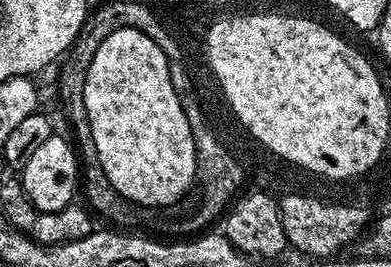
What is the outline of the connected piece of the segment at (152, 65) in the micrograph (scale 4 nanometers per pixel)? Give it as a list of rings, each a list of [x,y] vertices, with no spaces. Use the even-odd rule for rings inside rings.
[[[124,28],[103,38],[85,75],[83,102],[87,102],[91,138],[99,154],[103,174],[107,174],[111,186],[124,200],[142,209],[165,210],[192,188],[197,178],[197,143],[193,141],[193,131],[172,84],[168,59],[147,34],[134,28]]]

